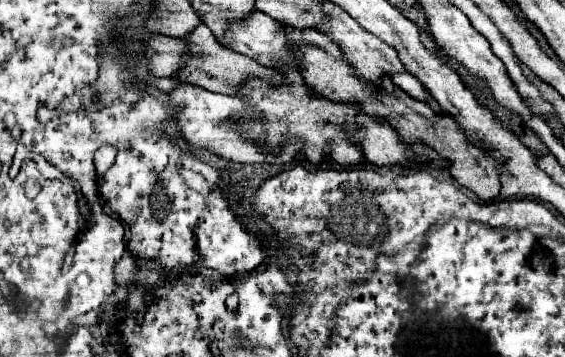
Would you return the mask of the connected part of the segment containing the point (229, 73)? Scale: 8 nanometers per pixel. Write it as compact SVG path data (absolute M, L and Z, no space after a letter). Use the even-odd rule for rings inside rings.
M199 25L191 35L185 37L189 41L189 49L191 53L191 61L185 63L185 67L181 69L181 73L177 75L179 81L191 83L191 85L199 85L207 91L215 91L215 93L225 93L225 95L239 95L239 89L245 81L249 81L251 77L263 77L267 79L273 87L279 87L285 83L285 77L281 77L279 73L275 73L273 69L267 69L263 65L259 65L255 59L251 57L243 57L231 49L225 49L223 45L219 45L211 33L211 29L207 29L207 25Z

